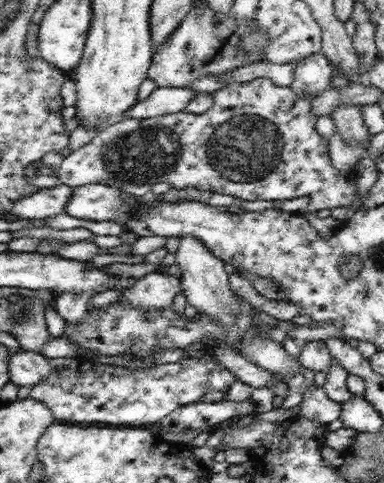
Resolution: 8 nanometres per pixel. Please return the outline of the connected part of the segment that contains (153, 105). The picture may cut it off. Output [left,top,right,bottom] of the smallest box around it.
[123,88,217,118]

